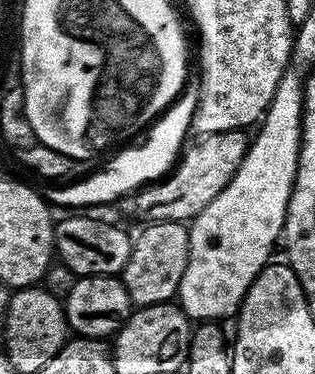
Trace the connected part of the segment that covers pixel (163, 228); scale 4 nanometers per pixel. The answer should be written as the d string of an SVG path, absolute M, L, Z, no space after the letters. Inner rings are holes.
M156 220L145 225L139 236L133 237L130 257L120 273L122 285L128 290L130 303L134 306L164 304L178 295L180 278L188 266L189 227L180 220Z

